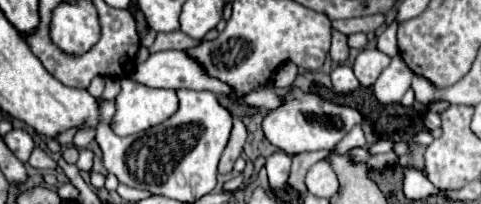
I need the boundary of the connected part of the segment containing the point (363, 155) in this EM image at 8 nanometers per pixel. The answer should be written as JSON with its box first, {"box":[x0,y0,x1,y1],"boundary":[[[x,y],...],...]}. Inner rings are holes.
{"box":[348,148,372,164],"boundary":[[[352,148],[352,150],[348,150],[348,156],[350,156],[350,160],[352,160],[352,164],[366,164],[372,156],[370,156],[370,152],[368,152],[368,148]]]}

